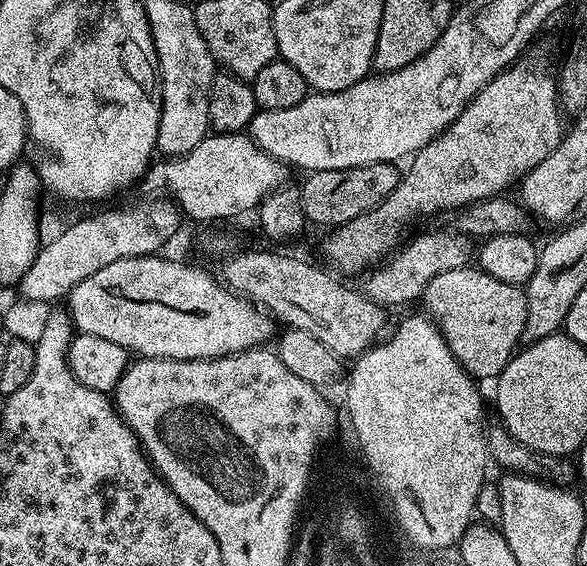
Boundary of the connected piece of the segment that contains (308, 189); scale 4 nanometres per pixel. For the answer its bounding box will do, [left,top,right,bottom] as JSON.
[300,162,401,228]

